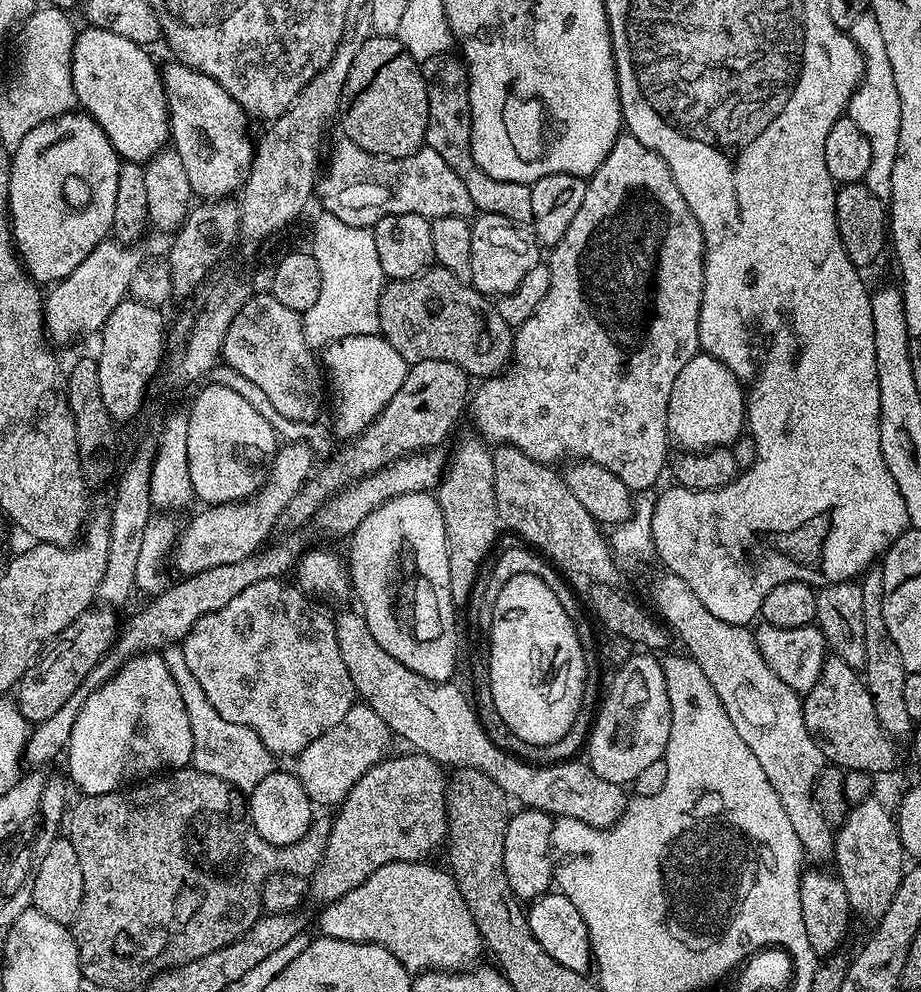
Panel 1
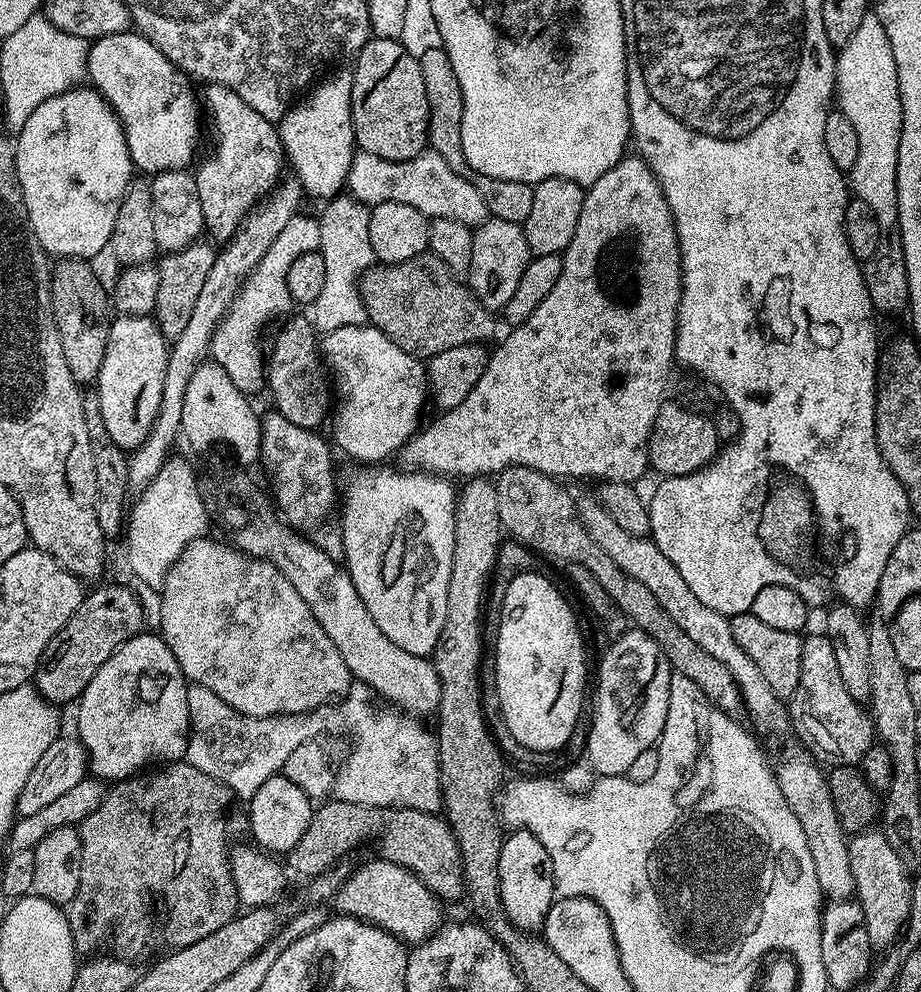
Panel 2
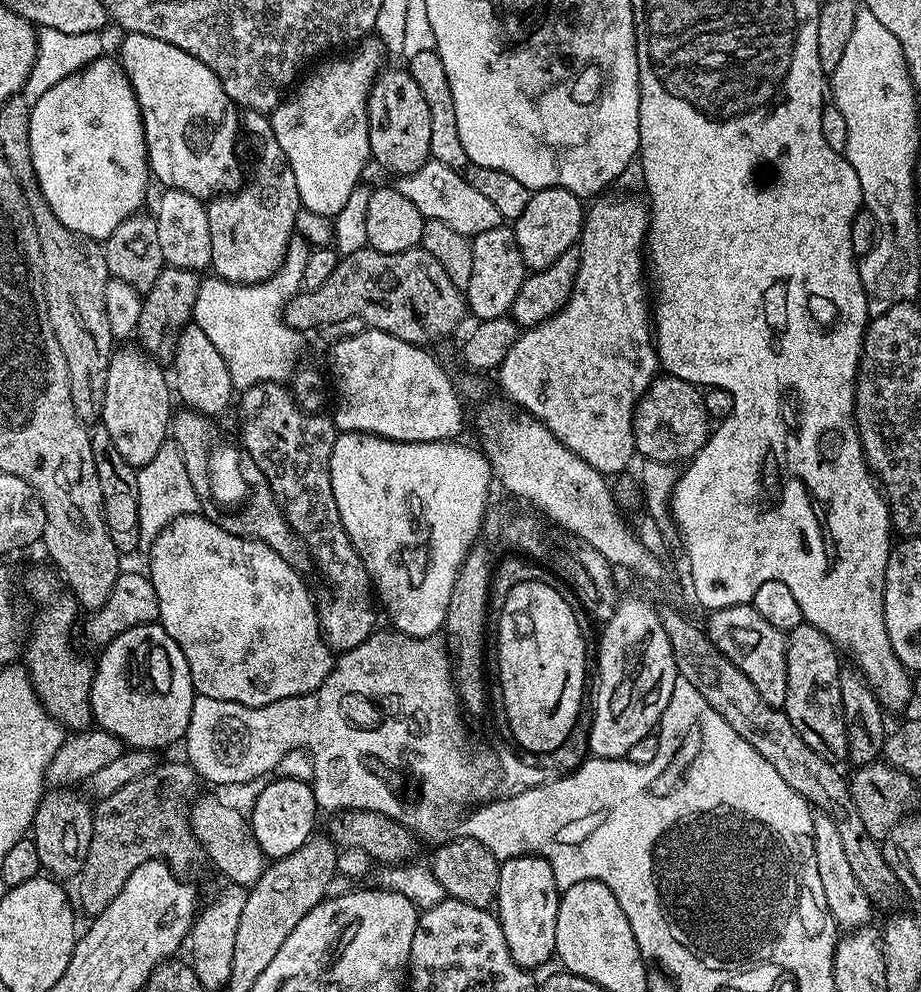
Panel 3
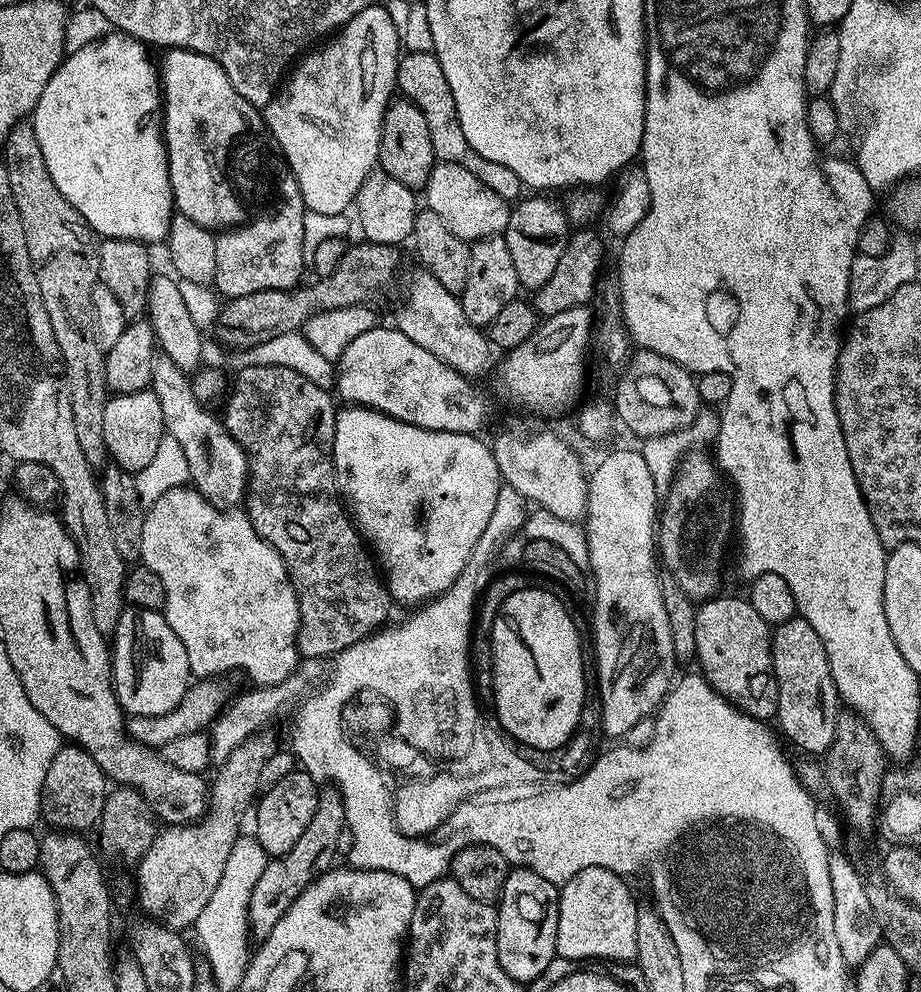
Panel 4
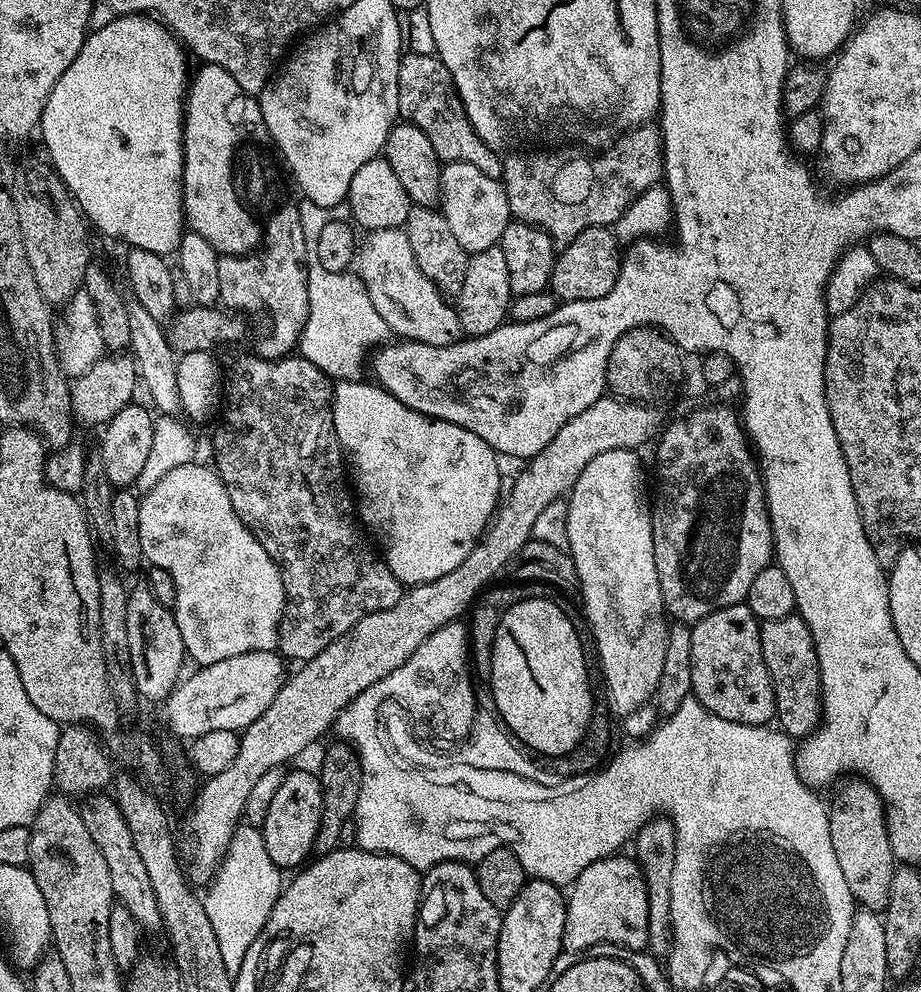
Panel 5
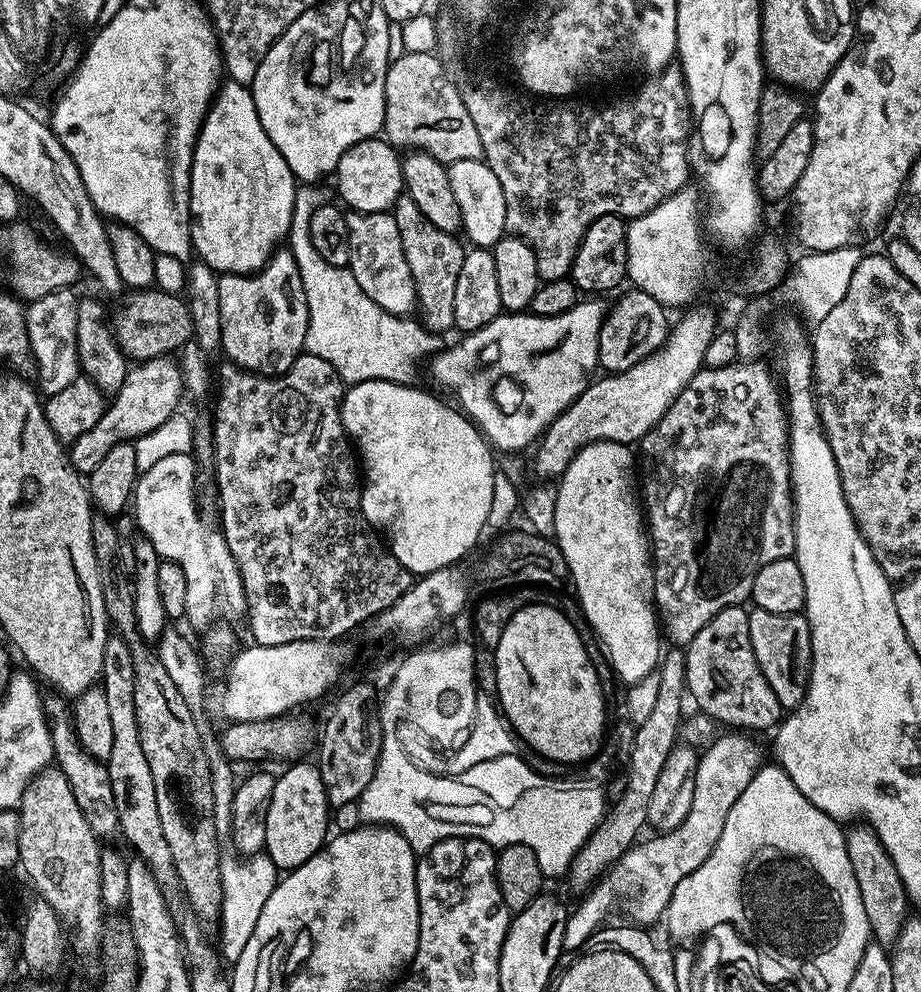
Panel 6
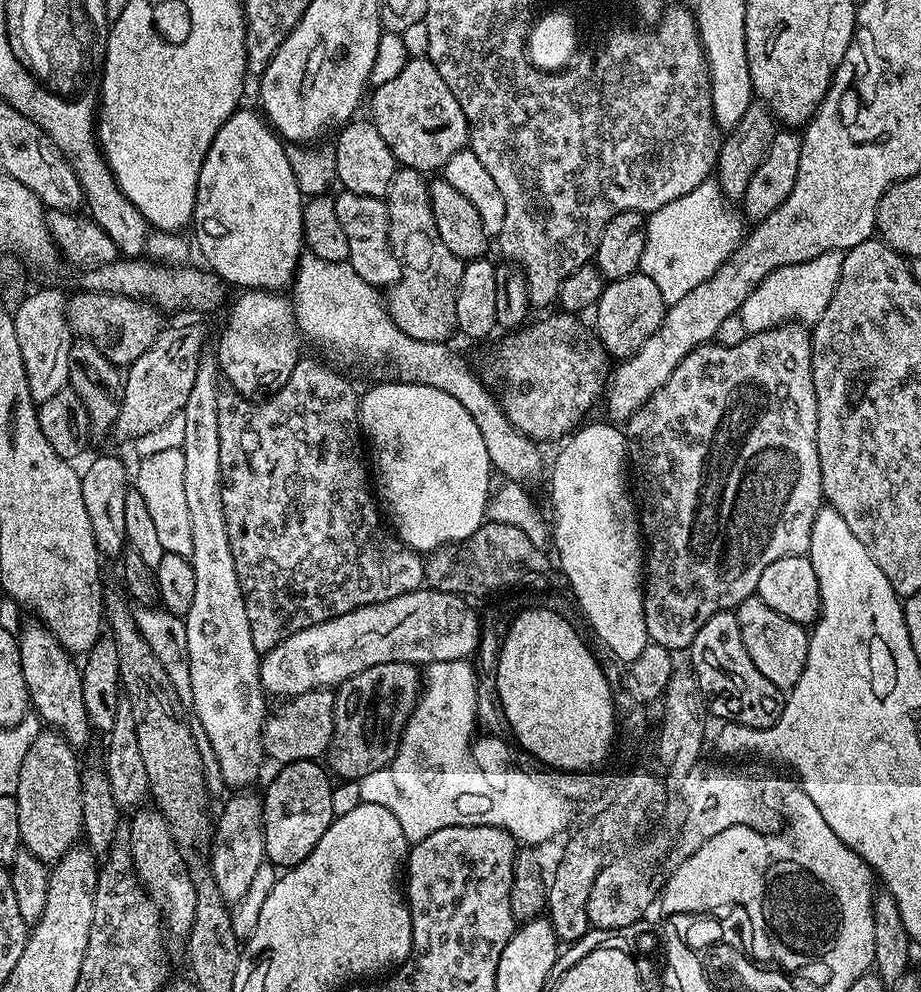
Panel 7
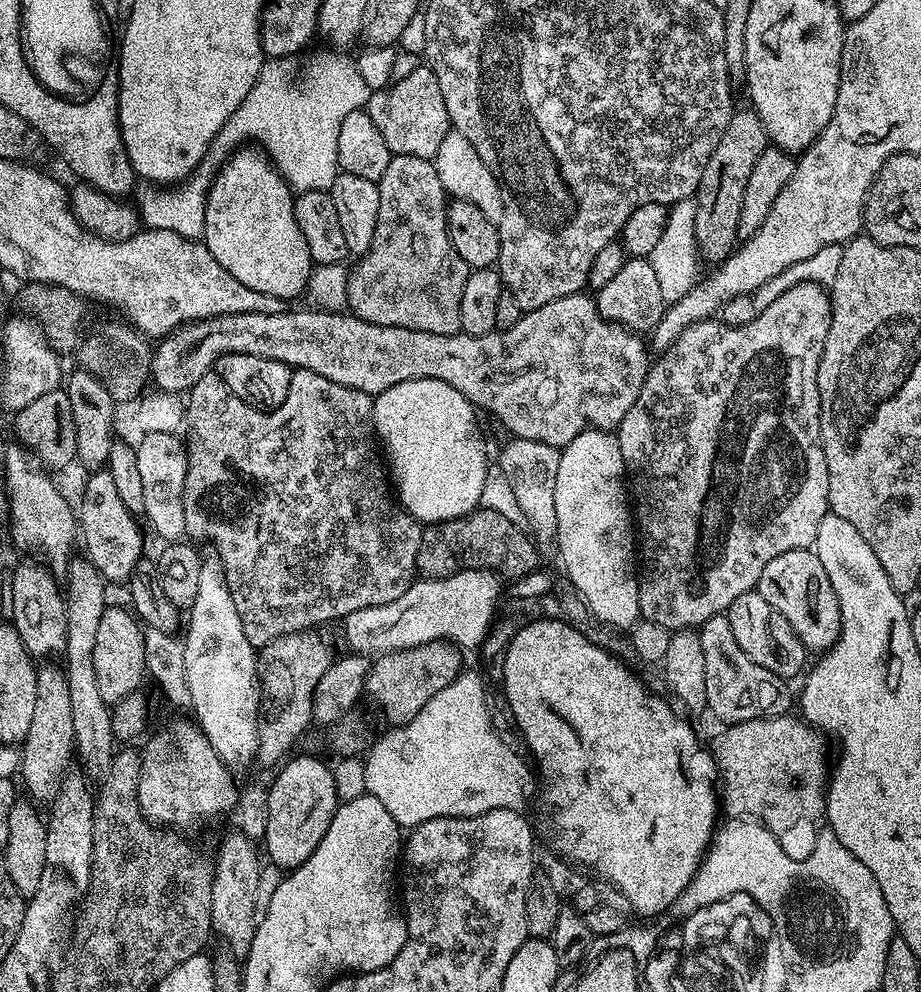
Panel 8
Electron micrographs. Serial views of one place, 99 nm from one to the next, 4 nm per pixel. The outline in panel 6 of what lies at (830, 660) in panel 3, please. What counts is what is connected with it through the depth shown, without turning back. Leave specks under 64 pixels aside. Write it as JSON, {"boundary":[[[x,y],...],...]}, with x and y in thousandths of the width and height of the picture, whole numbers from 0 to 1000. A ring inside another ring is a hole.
{"boundary":[[[818,612],[812,618],[814,627],[814,651],[819,651],[819,663],[840,696],[848,715],[865,714],[877,699],[877,680],[882,674],[882,633],[877,622],[862,619],[836,619],[836,615]]]}

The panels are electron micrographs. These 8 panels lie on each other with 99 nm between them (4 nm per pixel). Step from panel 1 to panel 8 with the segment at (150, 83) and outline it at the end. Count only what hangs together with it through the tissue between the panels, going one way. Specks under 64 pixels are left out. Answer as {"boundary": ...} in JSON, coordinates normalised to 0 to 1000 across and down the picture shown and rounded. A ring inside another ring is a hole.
{"boundary":[[[262,147],[239,166],[238,173],[230,178],[230,186],[224,200],[224,224],[219,244],[232,256],[237,268],[254,276],[263,288],[293,296],[298,300],[316,304],[320,298],[329,299],[339,278],[340,265],[337,252],[332,252],[332,240],[324,232],[319,220],[317,203],[319,195],[304,178],[304,172],[291,159],[291,154],[281,147]]]}

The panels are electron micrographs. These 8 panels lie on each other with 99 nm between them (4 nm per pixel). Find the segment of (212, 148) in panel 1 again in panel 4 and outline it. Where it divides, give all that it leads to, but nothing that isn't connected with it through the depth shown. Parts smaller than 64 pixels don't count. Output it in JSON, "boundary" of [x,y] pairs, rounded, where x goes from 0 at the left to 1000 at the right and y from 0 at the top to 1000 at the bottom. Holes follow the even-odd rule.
{"boundary":[[[309,182],[306,200],[301,202],[295,213],[287,217],[279,217],[270,221],[268,225],[255,230],[249,230],[240,233],[235,238],[235,247],[232,248],[233,263],[232,272],[235,280],[232,290],[240,299],[251,300],[253,298],[266,298],[276,296],[284,292],[312,292],[320,290],[327,285],[326,277],[332,274],[332,246],[330,250],[330,201],[328,192],[324,183]]]}

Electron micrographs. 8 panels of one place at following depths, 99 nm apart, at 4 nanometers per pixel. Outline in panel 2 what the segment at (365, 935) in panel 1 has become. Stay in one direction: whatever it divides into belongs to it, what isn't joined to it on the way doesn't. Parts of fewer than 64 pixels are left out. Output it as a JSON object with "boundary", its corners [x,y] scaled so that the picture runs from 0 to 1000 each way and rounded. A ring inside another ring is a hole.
{"boundary":[[[412,865],[395,870],[377,884],[363,904],[364,911],[370,922],[409,931],[440,950],[464,948],[480,930],[480,911],[473,902],[447,879]]]}

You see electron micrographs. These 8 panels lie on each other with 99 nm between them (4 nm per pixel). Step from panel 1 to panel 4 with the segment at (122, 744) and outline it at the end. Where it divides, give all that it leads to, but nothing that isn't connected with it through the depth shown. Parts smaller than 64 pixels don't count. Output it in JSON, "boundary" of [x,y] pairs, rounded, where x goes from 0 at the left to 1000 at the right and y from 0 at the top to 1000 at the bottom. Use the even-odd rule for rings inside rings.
{"boundary":[[[136,612],[128,623],[126,640],[119,645],[119,660],[122,662],[122,694],[131,714],[140,723],[175,722],[189,716],[206,693],[206,667],[202,663],[202,651],[193,647],[193,639],[185,635],[177,616],[168,613]]]}

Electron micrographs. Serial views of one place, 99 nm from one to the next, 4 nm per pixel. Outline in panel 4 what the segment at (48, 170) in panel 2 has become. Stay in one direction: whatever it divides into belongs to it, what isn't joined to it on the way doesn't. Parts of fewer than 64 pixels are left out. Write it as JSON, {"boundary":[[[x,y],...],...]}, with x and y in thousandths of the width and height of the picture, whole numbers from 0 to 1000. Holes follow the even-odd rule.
{"boundary":[[[125,30],[117,33],[109,40],[98,42],[80,52],[74,52],[61,73],[50,83],[50,91],[46,91],[46,99],[41,99],[39,112],[33,118],[33,124],[37,127],[37,135],[41,135],[41,147],[46,147],[46,159],[50,159],[50,171],[54,171],[54,179],[59,179],[59,188],[63,188],[63,196],[89,216],[89,220],[100,229],[105,239],[123,242],[151,242],[154,246],[168,248],[169,245],[181,243],[182,233],[187,227],[189,207],[187,204],[187,189],[182,178],[182,152],[178,147],[178,130],[176,128],[176,90],[170,66],[165,65],[161,57],[162,49],[144,36],[136,36]]]}

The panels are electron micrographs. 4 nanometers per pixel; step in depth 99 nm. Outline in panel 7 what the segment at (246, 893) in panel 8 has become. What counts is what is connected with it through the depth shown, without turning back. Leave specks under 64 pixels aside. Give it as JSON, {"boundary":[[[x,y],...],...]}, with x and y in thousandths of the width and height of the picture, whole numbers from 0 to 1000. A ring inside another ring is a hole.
{"boundary":[[[274,796],[257,797],[243,807],[245,808],[239,824],[235,823],[232,827],[232,842],[228,847],[228,856],[230,855],[228,878],[245,911],[255,913],[263,905],[267,905],[267,897],[271,897],[276,881],[280,881],[280,873],[289,870],[287,807],[279,799],[277,802]]]}

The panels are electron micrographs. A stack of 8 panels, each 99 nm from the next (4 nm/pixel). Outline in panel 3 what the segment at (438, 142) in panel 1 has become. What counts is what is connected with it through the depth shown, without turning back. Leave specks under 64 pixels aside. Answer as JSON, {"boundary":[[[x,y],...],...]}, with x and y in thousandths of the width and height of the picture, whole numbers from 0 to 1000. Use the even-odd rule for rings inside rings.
{"boundary":[[[459,51],[441,60],[441,72],[454,83],[454,91],[458,91],[458,99],[463,99],[463,107],[467,107],[467,151],[468,160],[489,167],[515,192],[520,192],[541,212],[541,216],[552,224],[558,224],[571,212],[571,204],[575,204],[579,191],[567,188],[554,179],[554,175],[545,175],[545,171],[532,171],[528,167],[519,167],[502,151],[502,139],[497,139],[497,119],[493,115],[493,95],[489,95],[489,83],[484,80],[484,70],[480,68],[480,58],[473,51]]]}

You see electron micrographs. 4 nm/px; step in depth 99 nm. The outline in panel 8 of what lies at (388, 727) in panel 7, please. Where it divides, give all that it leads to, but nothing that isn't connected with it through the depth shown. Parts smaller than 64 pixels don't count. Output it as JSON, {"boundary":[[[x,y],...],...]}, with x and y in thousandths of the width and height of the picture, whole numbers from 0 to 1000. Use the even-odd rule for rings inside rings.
{"boundary":[[[472,645],[469,649],[450,651],[435,657],[420,657],[403,666],[400,682],[395,684],[395,698],[422,726],[422,731],[443,730],[452,722],[455,711],[467,708],[476,696],[489,692],[489,688],[499,681],[499,661],[501,654],[484,645]]]}

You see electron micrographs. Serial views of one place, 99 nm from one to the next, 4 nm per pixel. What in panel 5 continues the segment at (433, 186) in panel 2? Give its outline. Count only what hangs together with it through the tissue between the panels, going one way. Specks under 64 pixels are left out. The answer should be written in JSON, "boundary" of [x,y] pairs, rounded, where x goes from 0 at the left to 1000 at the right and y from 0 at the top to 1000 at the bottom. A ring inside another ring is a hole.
{"boundary":[[[501,161],[483,164],[478,170],[477,209],[493,240],[497,240],[497,248],[509,256],[540,249],[556,216],[546,184],[523,175],[519,167],[510,167],[510,163]]]}

